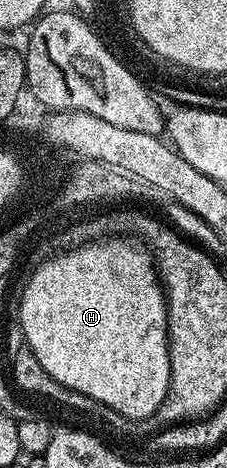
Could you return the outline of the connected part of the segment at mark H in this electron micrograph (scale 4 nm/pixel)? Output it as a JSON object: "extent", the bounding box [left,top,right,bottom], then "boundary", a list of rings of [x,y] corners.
{"extent":[20,235,169,423],"boundary":[[[113,235],[108,239],[87,241],[76,249],[66,249],[64,253],[50,256],[24,282],[20,322],[24,344],[43,363],[43,371],[51,375],[63,387],[71,391],[79,391],[107,407],[111,407],[119,415],[134,423],[148,422],[153,413],[163,403],[169,390],[169,312],[165,306],[165,291],[161,287],[161,279],[157,276],[157,266],[153,264],[153,254],[137,239],[126,239],[121,235]]]}

